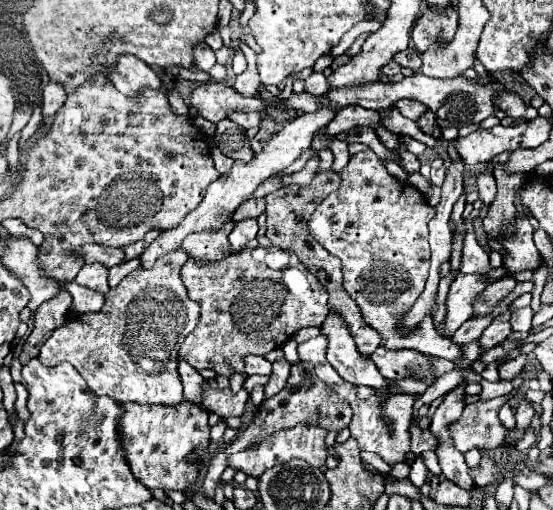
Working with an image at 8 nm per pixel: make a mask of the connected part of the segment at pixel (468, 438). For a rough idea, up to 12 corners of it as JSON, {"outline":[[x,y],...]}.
{"outline":[[511,395],[465,405],[449,425],[455,449],[507,443],[497,413]]}

